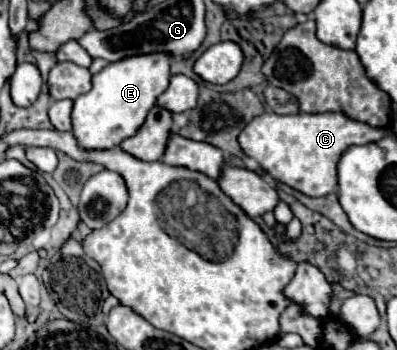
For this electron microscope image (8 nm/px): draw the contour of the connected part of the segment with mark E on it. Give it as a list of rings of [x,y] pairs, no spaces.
[[[136,54],[132,58],[122,58],[120,62],[110,62],[98,74],[92,76],[92,90],[74,100],[72,110],[72,132],[78,138],[80,148],[114,148],[124,138],[134,136],[142,126],[148,110],[156,104],[156,98],[168,88],[172,54]]]

